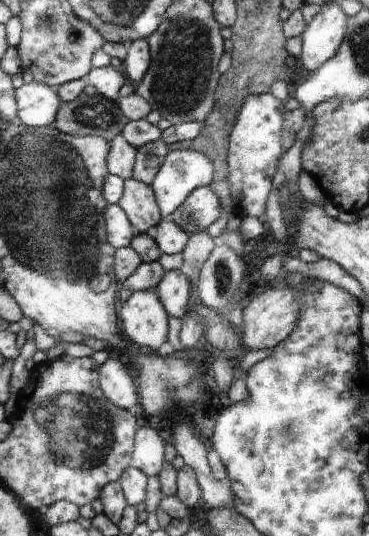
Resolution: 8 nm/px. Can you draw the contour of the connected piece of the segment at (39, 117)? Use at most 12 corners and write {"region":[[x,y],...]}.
{"region":[[34,80],[16,92],[22,123],[55,125],[59,89]]}

